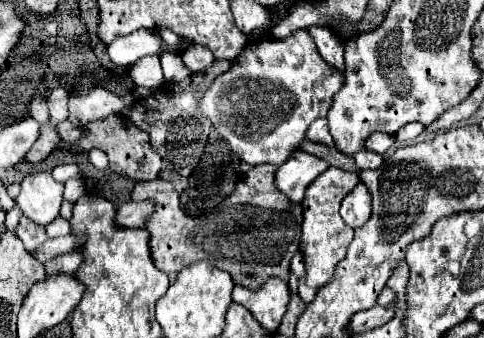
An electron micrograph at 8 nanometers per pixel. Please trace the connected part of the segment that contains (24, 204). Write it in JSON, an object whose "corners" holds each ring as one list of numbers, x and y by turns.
{"corners":[[48,172,30,174,22,180,22,190,16,204,36,224,50,224,58,212,64,196,64,184,56,182]]}

